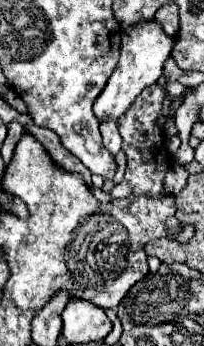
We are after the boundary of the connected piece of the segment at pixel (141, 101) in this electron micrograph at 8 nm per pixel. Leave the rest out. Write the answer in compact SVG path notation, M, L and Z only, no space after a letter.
M151 85L143 89L143 93L135 99L127 115L119 119L119 133L123 137L123 151L127 157L127 171L123 181L111 189L113 199L127 195L163 195L163 177L171 165L171 155L165 145L165 137L159 133L155 119L161 113L161 103L165 97L165 89L161 85Z

